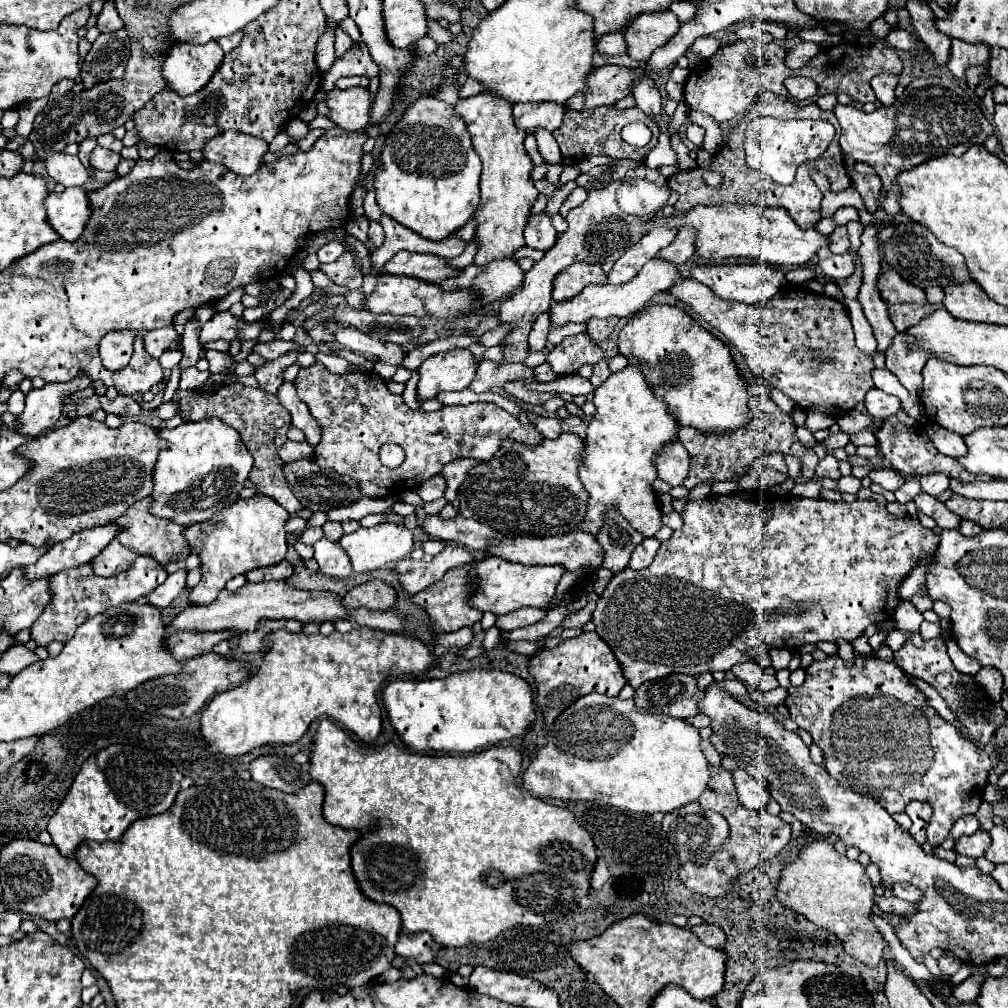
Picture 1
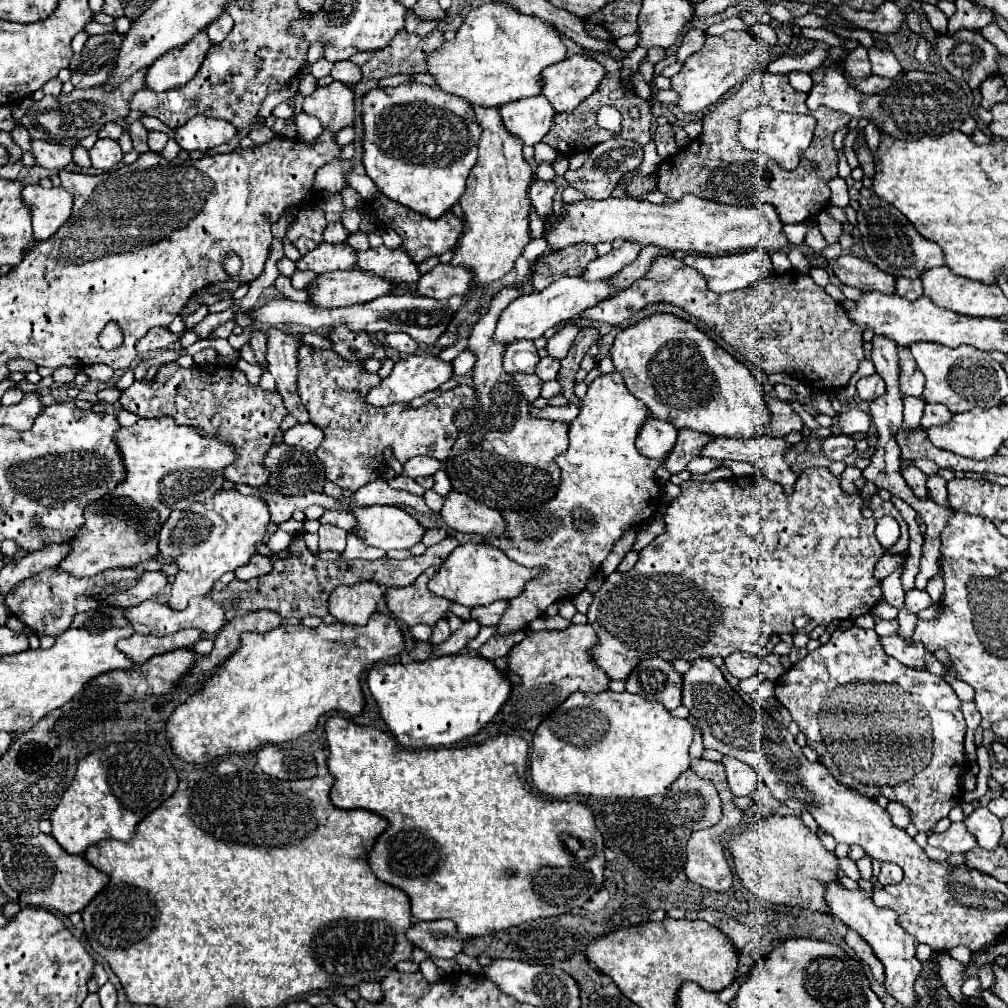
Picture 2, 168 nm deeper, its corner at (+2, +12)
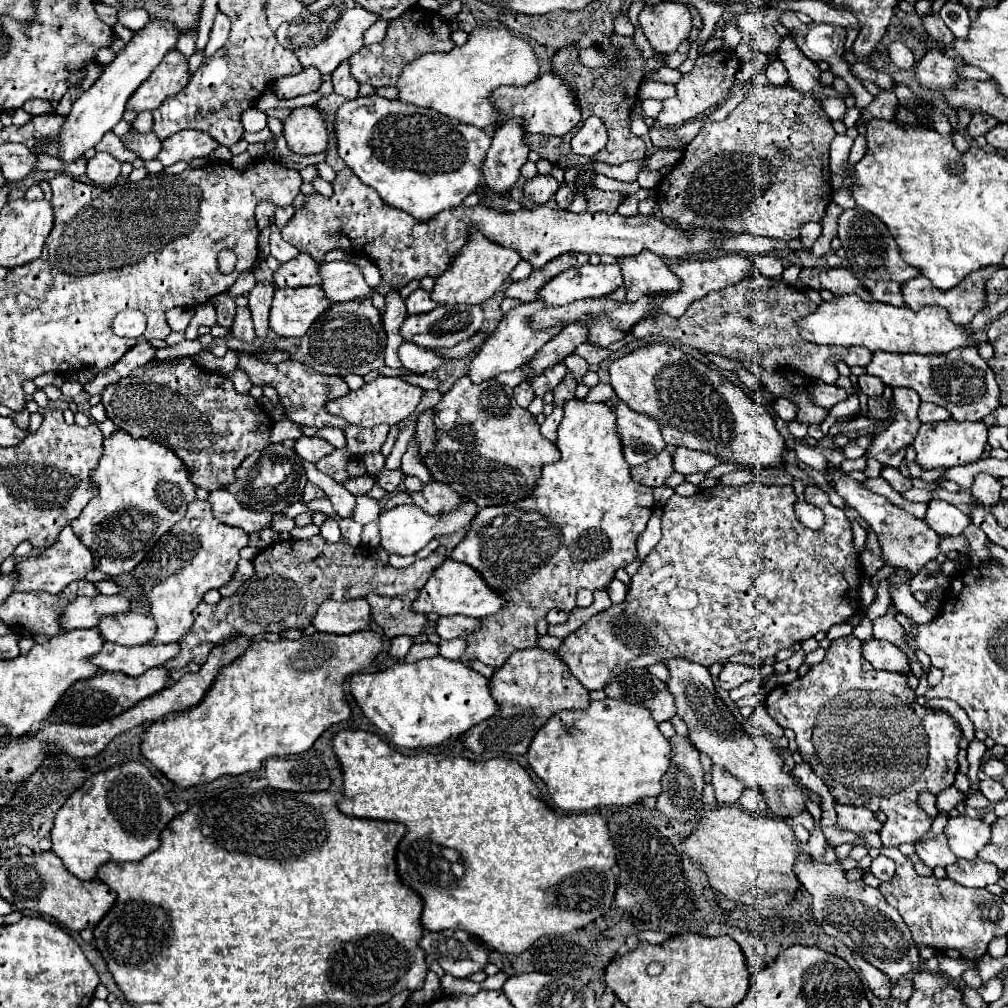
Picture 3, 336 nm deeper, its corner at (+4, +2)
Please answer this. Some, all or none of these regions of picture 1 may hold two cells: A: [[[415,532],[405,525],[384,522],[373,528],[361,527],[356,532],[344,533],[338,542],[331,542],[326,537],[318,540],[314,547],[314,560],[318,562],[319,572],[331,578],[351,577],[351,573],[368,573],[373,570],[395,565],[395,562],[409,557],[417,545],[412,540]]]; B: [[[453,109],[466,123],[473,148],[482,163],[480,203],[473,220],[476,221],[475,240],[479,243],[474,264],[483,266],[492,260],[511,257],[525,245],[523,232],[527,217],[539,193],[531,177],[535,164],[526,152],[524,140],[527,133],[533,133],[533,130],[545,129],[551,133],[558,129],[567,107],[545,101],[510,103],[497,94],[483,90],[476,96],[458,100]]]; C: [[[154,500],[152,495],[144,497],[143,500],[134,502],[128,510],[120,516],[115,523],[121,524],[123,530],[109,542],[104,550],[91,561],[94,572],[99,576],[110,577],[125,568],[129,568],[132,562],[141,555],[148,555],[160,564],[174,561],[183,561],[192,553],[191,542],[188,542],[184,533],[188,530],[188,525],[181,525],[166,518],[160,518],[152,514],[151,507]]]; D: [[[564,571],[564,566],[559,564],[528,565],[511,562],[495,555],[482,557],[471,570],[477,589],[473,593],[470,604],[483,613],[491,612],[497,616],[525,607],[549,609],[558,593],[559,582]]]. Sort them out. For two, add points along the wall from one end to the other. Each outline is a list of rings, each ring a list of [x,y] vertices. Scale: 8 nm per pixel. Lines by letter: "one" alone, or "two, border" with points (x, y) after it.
A: two, border (336, 544), (346, 554), (353, 572)
B: two, border (513, 103), (513, 121), (526, 133)
C: one
D: one

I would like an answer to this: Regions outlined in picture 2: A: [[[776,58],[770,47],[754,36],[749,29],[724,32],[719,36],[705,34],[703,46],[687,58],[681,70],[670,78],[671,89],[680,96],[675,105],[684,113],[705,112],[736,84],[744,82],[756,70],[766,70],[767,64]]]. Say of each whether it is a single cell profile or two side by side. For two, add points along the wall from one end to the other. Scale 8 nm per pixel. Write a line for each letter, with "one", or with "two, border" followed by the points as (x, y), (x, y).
A: one

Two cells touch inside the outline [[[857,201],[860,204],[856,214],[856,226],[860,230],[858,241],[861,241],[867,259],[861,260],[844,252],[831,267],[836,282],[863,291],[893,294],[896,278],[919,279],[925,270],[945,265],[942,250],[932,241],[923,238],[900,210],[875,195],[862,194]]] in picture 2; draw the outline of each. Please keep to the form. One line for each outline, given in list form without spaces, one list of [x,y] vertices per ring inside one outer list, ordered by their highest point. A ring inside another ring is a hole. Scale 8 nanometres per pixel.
[[[862,194],[857,201],[860,204],[856,214],[856,226],[860,230],[858,241],[862,243],[867,260],[882,272],[895,278],[919,279],[925,270],[945,265],[942,250],[932,241],[923,238],[900,210],[875,195]]]
[[[844,252],[832,264],[834,280],[863,291],[878,291],[882,294],[895,293],[895,276],[882,272],[869,260],[861,260],[851,253]]]

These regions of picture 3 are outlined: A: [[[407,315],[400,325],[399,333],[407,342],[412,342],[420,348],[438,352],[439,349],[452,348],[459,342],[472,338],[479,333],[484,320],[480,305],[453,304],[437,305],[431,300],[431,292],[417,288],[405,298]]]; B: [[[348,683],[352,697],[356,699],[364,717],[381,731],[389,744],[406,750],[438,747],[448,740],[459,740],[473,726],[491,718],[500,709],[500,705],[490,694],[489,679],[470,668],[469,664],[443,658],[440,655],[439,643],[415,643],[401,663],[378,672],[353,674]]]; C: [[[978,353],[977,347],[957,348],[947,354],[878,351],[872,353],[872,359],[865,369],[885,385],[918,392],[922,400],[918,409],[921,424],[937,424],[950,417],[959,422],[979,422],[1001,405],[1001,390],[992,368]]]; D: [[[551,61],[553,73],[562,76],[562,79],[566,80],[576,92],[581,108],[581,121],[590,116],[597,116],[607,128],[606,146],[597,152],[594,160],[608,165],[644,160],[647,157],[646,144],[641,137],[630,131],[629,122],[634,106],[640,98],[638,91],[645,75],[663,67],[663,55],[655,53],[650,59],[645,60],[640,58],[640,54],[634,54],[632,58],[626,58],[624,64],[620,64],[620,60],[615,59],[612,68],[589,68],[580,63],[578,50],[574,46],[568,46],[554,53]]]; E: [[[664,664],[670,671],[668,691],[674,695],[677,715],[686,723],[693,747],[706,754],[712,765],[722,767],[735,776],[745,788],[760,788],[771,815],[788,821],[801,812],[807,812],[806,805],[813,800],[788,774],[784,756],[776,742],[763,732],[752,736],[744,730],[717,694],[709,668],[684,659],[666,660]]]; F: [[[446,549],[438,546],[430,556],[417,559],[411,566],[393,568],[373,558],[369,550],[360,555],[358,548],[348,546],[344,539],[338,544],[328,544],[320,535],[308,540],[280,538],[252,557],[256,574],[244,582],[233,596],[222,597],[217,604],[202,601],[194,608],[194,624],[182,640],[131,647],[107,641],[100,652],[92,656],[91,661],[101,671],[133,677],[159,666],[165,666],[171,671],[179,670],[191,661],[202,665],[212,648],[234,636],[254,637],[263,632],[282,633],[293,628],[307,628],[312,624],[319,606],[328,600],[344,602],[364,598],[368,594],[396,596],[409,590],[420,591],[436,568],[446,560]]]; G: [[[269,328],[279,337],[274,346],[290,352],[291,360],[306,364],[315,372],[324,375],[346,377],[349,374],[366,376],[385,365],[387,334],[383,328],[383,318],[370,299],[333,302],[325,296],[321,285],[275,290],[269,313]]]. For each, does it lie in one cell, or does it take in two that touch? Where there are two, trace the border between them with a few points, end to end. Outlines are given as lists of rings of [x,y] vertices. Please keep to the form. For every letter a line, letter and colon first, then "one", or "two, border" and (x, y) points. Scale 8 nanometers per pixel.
A: two, border (437, 305), (429, 311), (407, 315)
B: two, border (439, 655), (417, 659), (412, 663), (402, 661)
C: two, border (921, 402), (930, 401), (936, 403), (943, 407), (951, 416)
D: one
E: one
F: two, border (179, 641), (179, 651), (165, 665)
G: two, border (335, 303), (327, 308), (302, 335), (279, 337)

